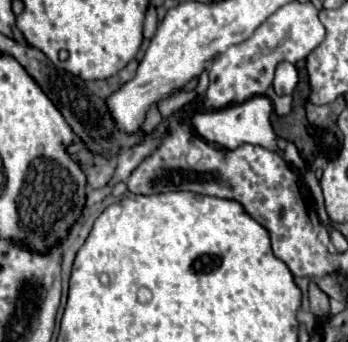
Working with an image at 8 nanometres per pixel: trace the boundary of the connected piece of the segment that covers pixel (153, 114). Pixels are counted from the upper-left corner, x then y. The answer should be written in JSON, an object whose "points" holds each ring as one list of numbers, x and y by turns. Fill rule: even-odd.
{"points":[[154,105,150,111,148,111,148,115,146,115,146,123,144,123,144,127,142,127,142,131,144,133,150,133,158,123,162,121,162,115,158,113,158,107]]}

